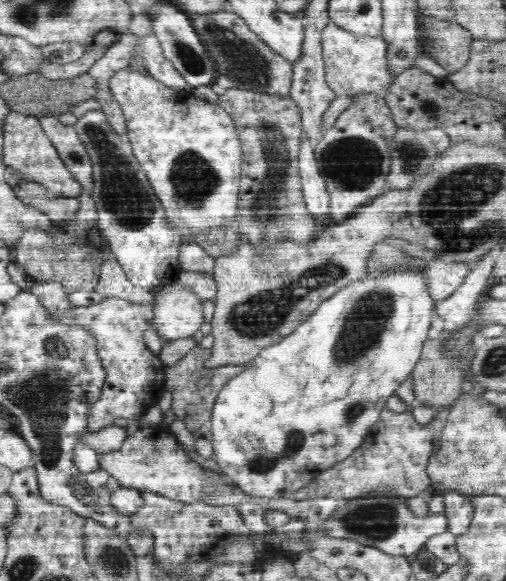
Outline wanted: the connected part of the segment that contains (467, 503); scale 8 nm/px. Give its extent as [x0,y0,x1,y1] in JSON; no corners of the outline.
[443,490,473,535]

